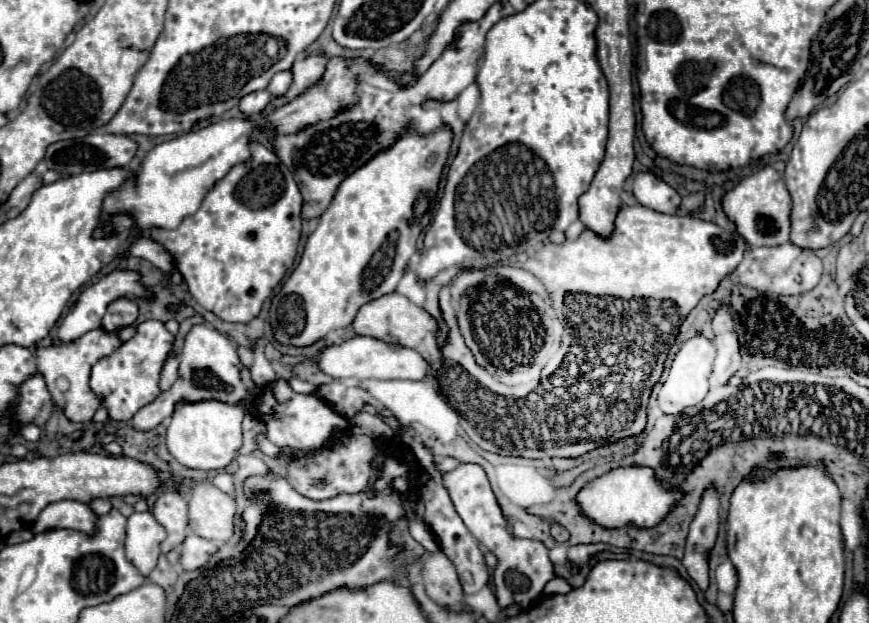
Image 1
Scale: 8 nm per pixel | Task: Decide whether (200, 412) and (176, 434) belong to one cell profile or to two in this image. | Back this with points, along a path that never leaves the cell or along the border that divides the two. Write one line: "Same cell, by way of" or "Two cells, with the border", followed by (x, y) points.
Same cell, by way of (187, 422)

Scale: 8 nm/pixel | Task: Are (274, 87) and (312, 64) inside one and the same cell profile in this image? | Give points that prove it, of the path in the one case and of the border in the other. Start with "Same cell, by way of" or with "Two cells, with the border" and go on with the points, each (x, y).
Two cells, with the border (273, 99), (284, 98), (284, 96), (288, 94), (289, 89), (292, 87), (293, 84), (292, 70)

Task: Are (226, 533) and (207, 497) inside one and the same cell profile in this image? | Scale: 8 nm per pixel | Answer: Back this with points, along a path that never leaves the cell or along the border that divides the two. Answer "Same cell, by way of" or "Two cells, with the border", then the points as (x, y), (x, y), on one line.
Same cell, by way of (217, 515)

